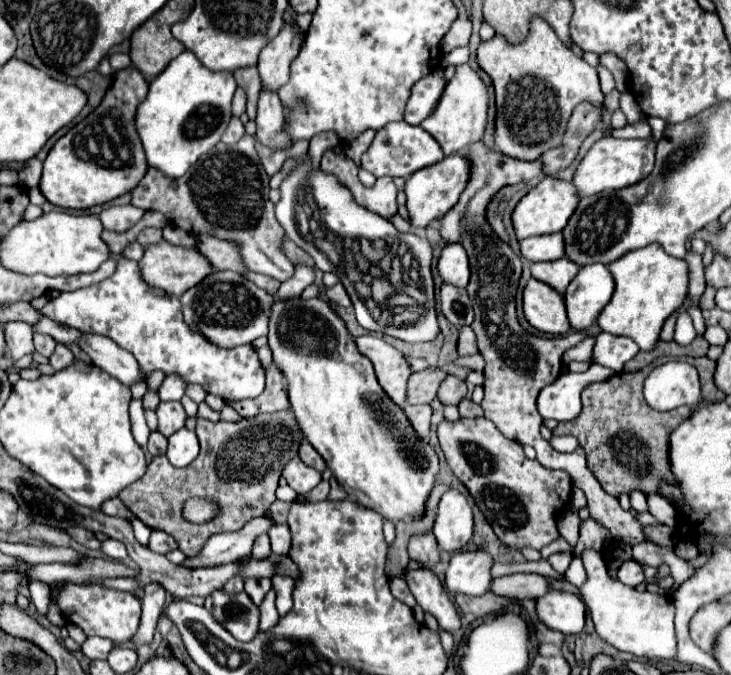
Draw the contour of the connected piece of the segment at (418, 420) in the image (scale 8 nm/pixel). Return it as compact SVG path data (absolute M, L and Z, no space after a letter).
M420 404L420 406L406 406L404 414L408 416L408 422L412 424L412 428L416 430L416 434L422 440L428 440L430 434L430 416L432 416L432 408L428 404Z

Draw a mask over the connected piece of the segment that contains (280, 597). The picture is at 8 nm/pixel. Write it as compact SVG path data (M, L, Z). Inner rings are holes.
M274 576L272 578L272 586L276 590L276 608L278 608L278 614L284 616L292 608L292 588L294 588L294 580L284 578L284 576Z

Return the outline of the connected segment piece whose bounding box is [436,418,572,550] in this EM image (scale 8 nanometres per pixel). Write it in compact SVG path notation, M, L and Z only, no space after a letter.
M460 418L456 422L442 420L436 432L450 470L468 488L470 496L474 498L480 512L486 516L494 534L506 546L512 546L516 550L522 550L524 546L532 546L540 550L558 536L556 514L564 508L564 504L568 504L572 490L572 480L568 472L548 470L538 460L528 460L522 452L522 446L516 444L514 440L508 440L488 418Z

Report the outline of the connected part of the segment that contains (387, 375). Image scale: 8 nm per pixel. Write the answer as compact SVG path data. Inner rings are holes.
M372 334L356 338L356 346L364 356L368 356L372 360L376 378L378 378L380 386L384 388L384 392L388 394L388 398L394 404L404 406L406 404L406 386L408 386L408 378L412 372L410 372L406 358L402 356L402 352L398 352L394 346L386 344L382 338L376 338Z

